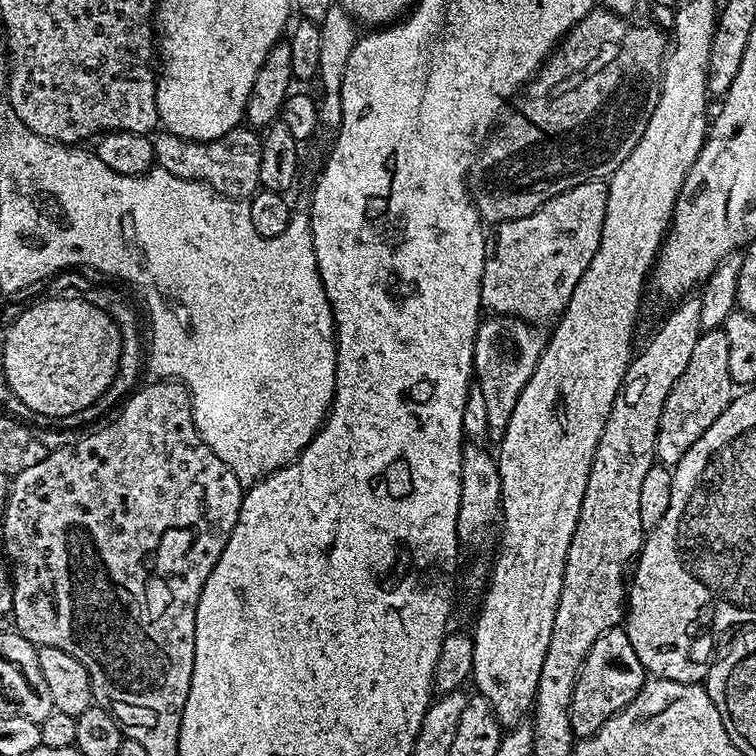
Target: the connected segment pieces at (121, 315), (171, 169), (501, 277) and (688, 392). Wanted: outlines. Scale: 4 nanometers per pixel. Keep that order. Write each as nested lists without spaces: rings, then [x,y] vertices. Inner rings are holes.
[[[72,270],[67,274],[59,277],[60,284],[64,288],[69,288],[69,293],[75,294],[79,299],[90,302],[94,306],[98,306],[108,317],[118,326],[120,331],[120,365],[116,371],[116,377],[112,379],[112,384],[102,394],[102,398],[98,398],[95,404],[86,406],[86,410],[78,410],[76,416],[63,417],[62,424],[68,428],[76,428],[79,424],[88,424],[91,420],[96,420],[103,414],[107,408],[115,409],[129,395],[128,392],[132,388],[132,383],[136,380],[136,375],[140,372],[140,364],[142,368],[142,352],[140,356],[140,324],[136,321],[136,312],[128,305],[128,300],[124,296],[119,296],[112,288],[107,288],[104,284],[92,284],[93,277],[85,274],[80,270]],[[117,403],[117,404],[116,404]],[[116,404],[116,405],[115,405]]]
[[[251,127],[231,128],[226,134],[222,134],[222,138],[213,140],[187,140],[166,131],[161,131],[159,135],[152,140],[152,155],[155,163],[170,174],[196,180],[231,200],[248,200],[260,188],[261,137]]]
[[[591,180],[590,182],[582,182],[582,186],[574,186],[570,190],[566,190],[562,194],[558,194],[554,198],[550,198],[538,210],[534,210],[534,214],[523,216],[517,220],[502,220],[495,225],[496,237],[491,237],[490,247],[487,249],[484,258],[484,269],[482,270],[482,282],[480,283],[480,302],[481,305],[489,313],[499,314],[501,316],[517,316],[520,320],[526,320],[530,324],[537,326],[543,325],[543,320],[549,322],[555,321],[560,313],[564,311],[564,307],[570,302],[570,294],[574,294],[574,286],[578,286],[578,282],[582,278],[582,274],[586,270],[586,266],[590,266],[590,258],[594,258],[594,254],[600,245],[602,238],[602,226],[606,218],[606,202],[608,201],[608,186],[605,181]]]
[[[709,328],[700,333],[698,343],[694,345],[694,354],[690,354],[690,362],[686,370],[682,370],[682,378],[674,382],[666,398],[666,406],[662,406],[662,418],[658,422],[656,439],[656,460],[668,464],[667,466],[676,465],[686,454],[686,450],[694,446],[694,442],[698,442],[698,438],[702,438],[702,434],[706,434],[710,426],[714,426],[714,418],[718,418],[718,414],[722,414],[722,410],[730,406],[733,395],[734,385],[730,378],[730,341],[726,339],[723,328]]]

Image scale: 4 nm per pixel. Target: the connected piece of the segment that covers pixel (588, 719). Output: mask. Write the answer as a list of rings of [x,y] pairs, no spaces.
[[[617,626],[603,632],[598,642],[590,646],[590,654],[586,654],[586,662],[576,679],[568,711],[573,737],[593,736],[615,712],[621,712],[640,693],[645,679],[644,667],[638,662],[638,654],[634,654],[634,646],[630,646],[627,631]]]

